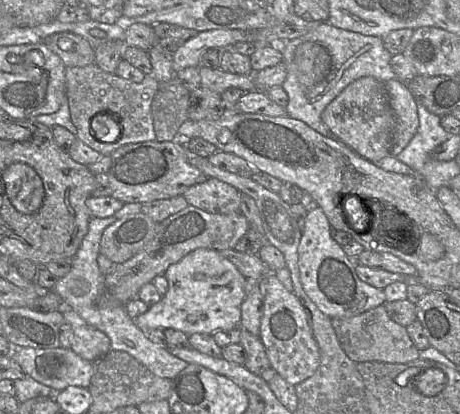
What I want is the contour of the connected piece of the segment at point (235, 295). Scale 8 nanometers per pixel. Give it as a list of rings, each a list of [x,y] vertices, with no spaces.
[[[196,249],[169,266],[164,276],[168,281],[166,293],[146,312],[133,319],[142,331],[175,329],[187,335],[212,335],[219,330],[240,328],[246,278],[217,250]]]

